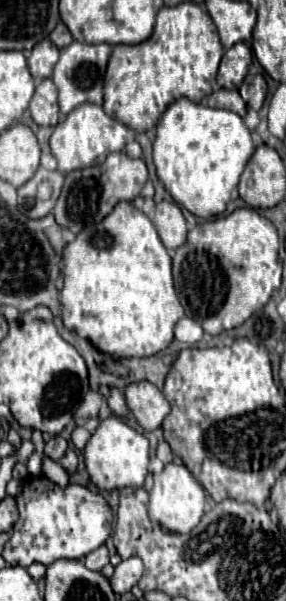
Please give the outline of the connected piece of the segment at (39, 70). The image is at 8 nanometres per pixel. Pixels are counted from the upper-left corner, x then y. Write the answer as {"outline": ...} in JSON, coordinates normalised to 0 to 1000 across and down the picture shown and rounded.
{"outline":[[[147,65],[98,88],[98,111],[126,135],[147,135],[182,125],[182,115],[203,101],[203,78],[175,65]]]}

